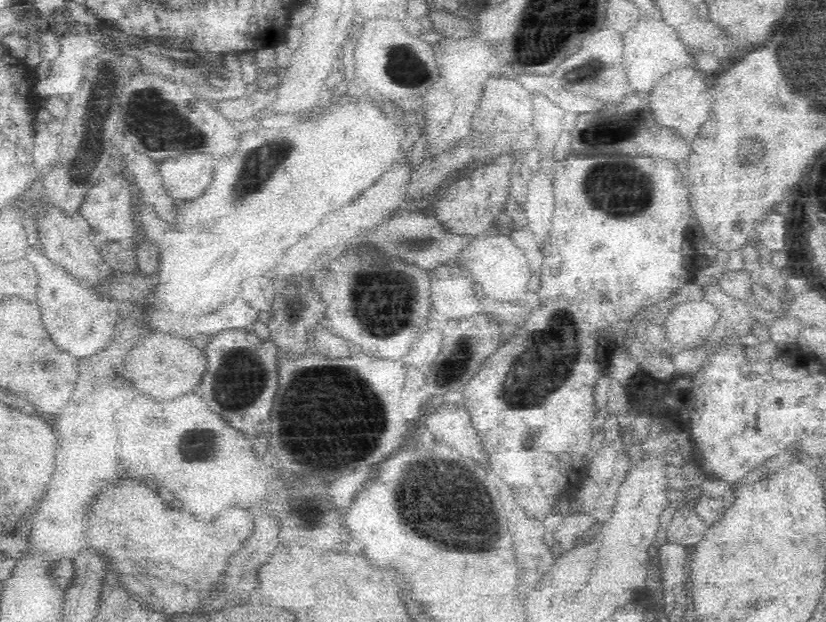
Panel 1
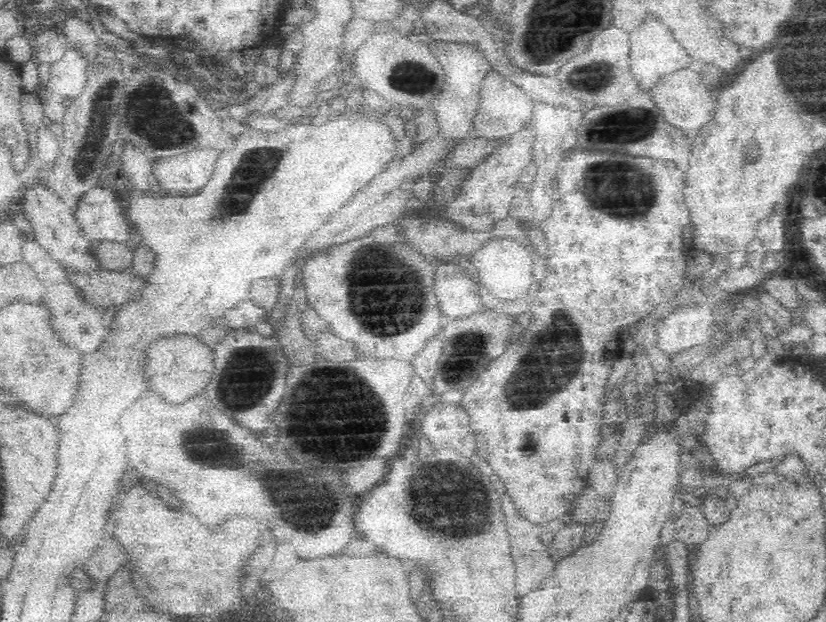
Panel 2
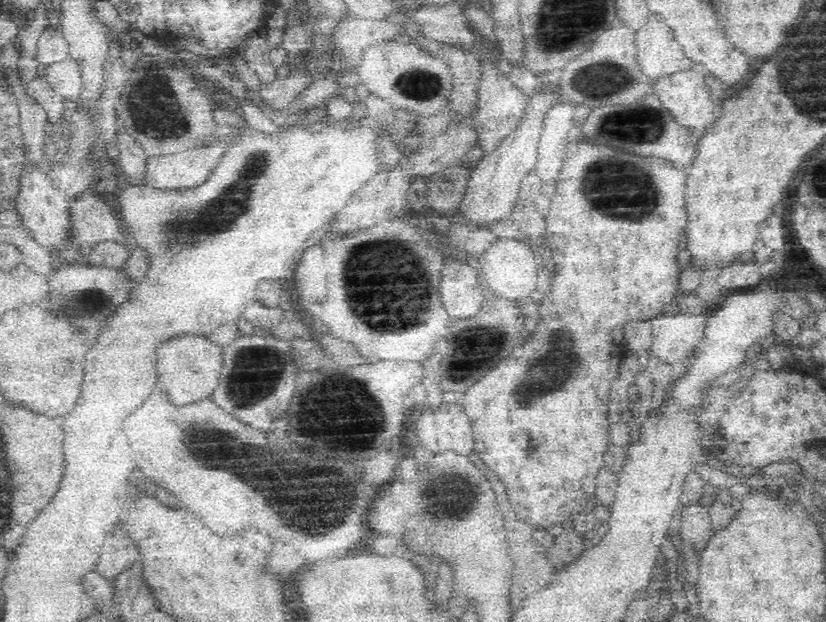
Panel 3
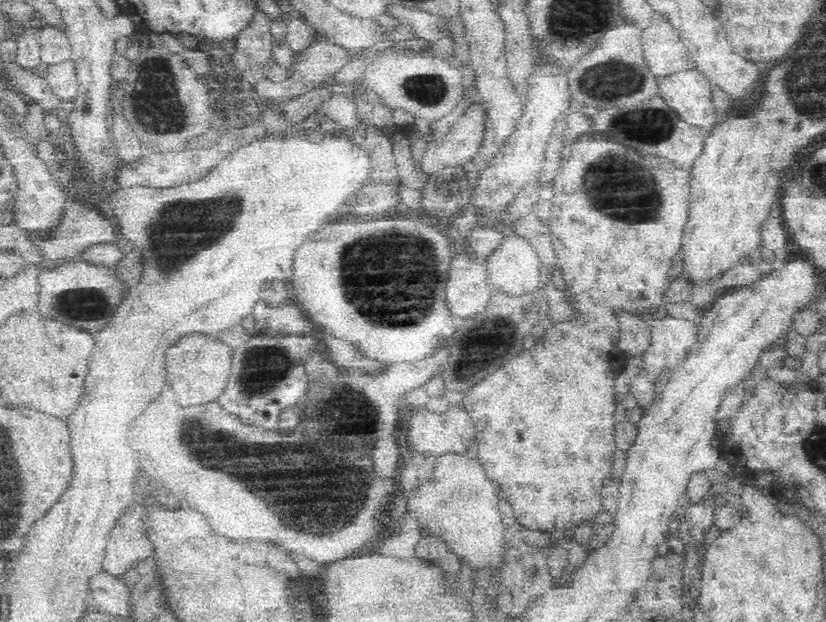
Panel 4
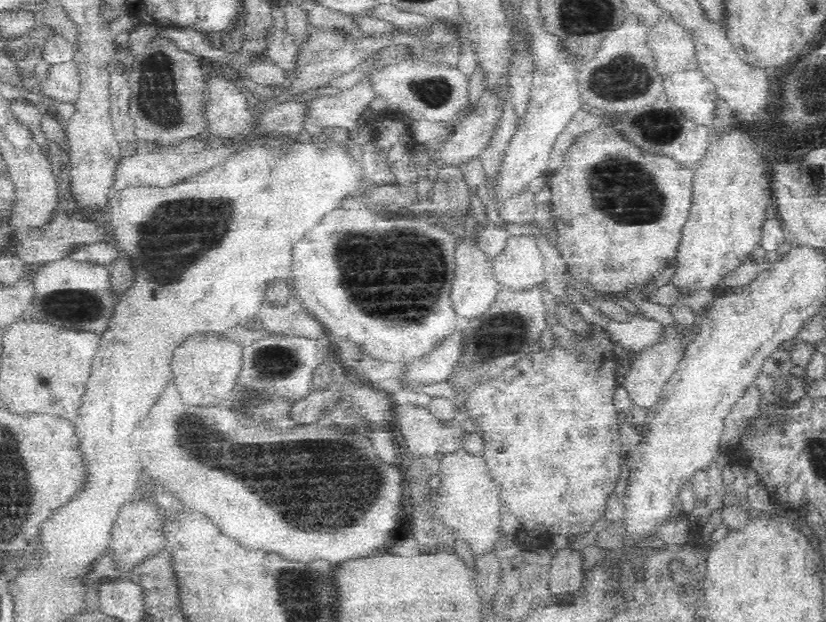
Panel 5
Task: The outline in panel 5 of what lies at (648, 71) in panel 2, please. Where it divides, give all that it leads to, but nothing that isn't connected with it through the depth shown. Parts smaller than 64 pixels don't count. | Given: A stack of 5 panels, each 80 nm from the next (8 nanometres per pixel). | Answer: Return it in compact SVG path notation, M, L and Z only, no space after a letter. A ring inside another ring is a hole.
M662 12L654 28L648 30L646 46L650 48L656 72L662 77L680 70L698 69L694 58L694 48L690 46L692 37L686 36L686 30L670 20L671 16Z

